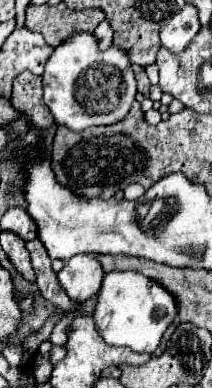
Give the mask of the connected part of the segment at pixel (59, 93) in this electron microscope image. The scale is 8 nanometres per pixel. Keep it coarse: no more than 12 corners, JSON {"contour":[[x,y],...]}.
{"contour":[[74,32],[44,66],[44,104],[70,130],[120,122],[130,56]]}

